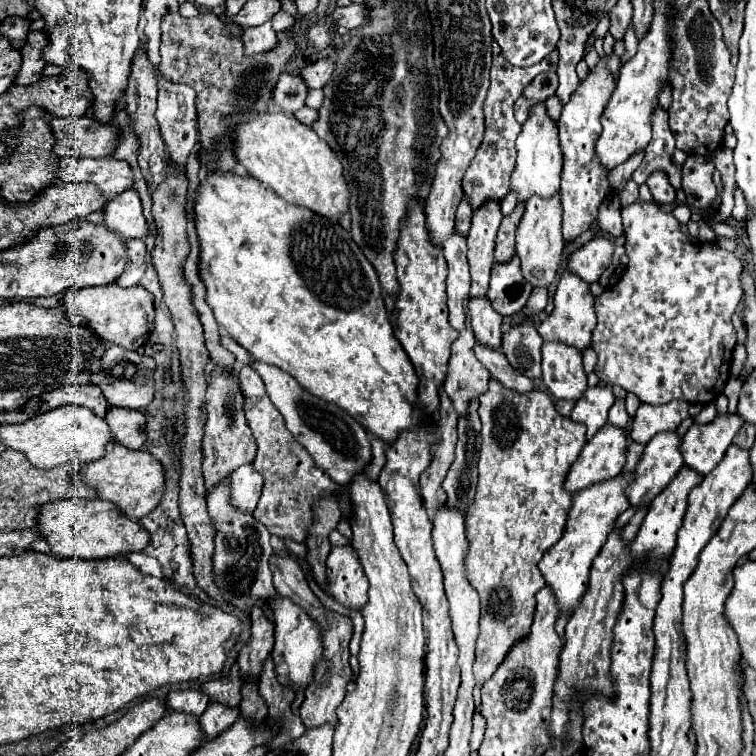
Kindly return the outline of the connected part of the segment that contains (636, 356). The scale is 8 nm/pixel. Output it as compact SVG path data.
M638 201L622 207L622 223L630 263L620 281L610 285L608 291L604 289L594 303L598 317L592 337L592 349L598 355L594 373L600 381L620 385L624 391L634 393L640 403L648 405L662 405L676 399L688 403L714 401L728 381L732 349L736 345L736 331L730 317L744 295L740 283L742 261L716 243L692 243L676 217L662 211L656 203Z

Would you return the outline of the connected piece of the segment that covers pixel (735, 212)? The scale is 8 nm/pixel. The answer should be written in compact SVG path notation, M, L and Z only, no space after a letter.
M738 187L734 189L734 209L732 209L732 219L736 219L738 223L742 223L746 217L746 205L742 199L742 191L738 191Z

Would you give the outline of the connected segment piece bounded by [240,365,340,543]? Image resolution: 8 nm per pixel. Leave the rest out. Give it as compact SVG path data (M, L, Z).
M244 365L244 377L240 375L240 389L244 395L244 415L258 443L258 453L252 465L264 477L254 519L260 521L272 535L282 539L290 537L298 543L304 543L314 519L310 503L314 503L320 495L340 493L340 485L336 485L326 471L314 463L310 453L298 441L294 441L290 431L284 427L282 415L270 403L266 389L262 387L262 379L258 379L258 373L254 373L254 369L248 365Z

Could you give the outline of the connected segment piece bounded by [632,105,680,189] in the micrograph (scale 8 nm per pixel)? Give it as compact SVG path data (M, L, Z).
M660 105L654 107L650 115L650 125L652 125L652 141L646 147L646 155L642 165L634 171L632 179L642 185L654 171L664 171L668 175L668 181L674 189L680 189L680 167L672 163L672 153L674 153L674 135L668 127L668 111L662 109Z

